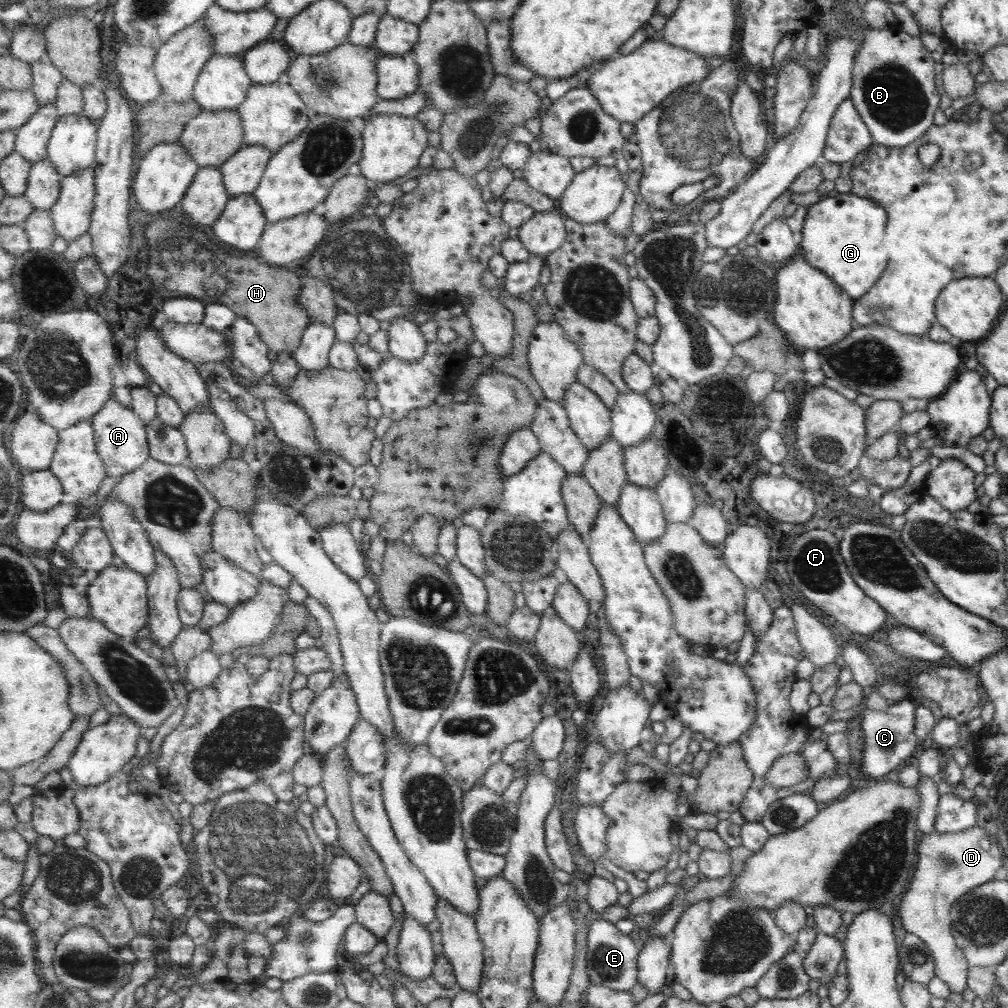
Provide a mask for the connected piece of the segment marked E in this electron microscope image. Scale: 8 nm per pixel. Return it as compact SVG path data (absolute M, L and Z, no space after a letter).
M598 918L591 922L588 932L588 951L586 952L586 963L590 980L595 984L603 984L612 990L631 990L640 980L639 978L639 956L641 951L637 948L635 940L623 934L615 923Z

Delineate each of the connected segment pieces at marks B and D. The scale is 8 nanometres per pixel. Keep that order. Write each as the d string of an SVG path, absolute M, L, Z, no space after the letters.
M862 30L862 39L853 58L848 98L868 128L871 142L886 147L904 147L919 138L931 125L933 113L938 108L939 95L933 83L933 60L919 38L902 30Z
M977 825L957 832L923 834L916 843L917 862L908 887L899 902L899 920L906 933L915 935L929 950L934 962L934 976L948 986L950 992L961 994L966 988L968 964L950 934L951 905L969 890L990 882L1002 866L994 839Z

